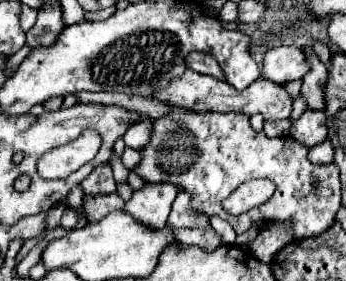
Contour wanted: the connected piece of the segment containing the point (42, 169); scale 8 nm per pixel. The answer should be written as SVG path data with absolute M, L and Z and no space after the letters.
M84 131L75 141L45 153L39 159L37 171L43 179L67 177L95 157L101 142L101 136L97 131Z

